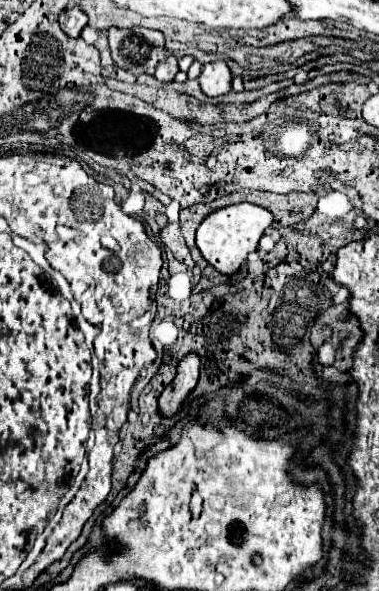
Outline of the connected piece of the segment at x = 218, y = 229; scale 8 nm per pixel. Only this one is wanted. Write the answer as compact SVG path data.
M241 202L241 204L233 204L221 210L215 210L213 214L209 214L201 226L197 228L197 246L203 254L203 258L221 274L235 274L239 272L239 268L243 266L247 254L251 254L261 236L265 234L265 230L271 226L273 222L273 214L267 212L261 206L249 204L249 202Z

